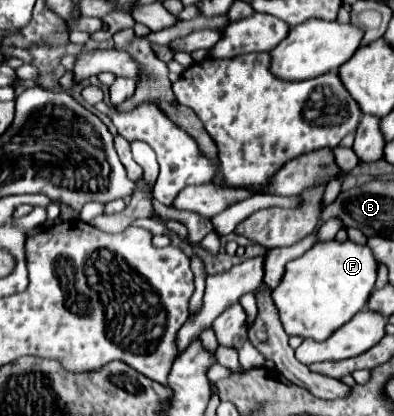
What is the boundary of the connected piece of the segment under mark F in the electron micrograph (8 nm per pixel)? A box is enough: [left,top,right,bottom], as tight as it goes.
[270,239,378,341]

